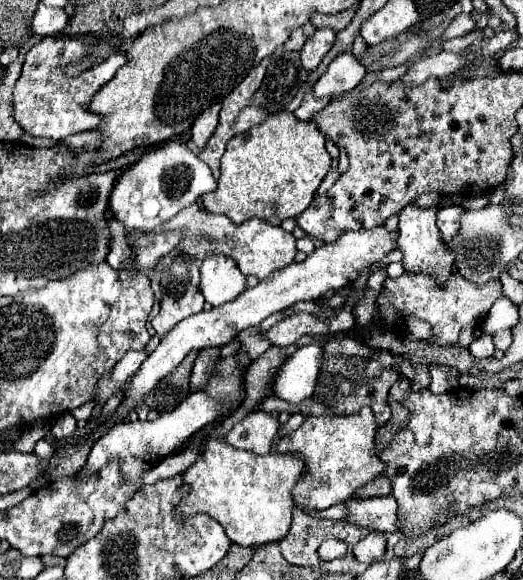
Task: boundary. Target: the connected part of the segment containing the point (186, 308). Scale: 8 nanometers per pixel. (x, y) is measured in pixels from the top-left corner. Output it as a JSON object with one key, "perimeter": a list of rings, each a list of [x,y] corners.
{"perimeter":[[[174,264],[162,276],[162,304],[158,316],[152,318],[152,328],[164,338],[180,320],[204,308],[204,296],[188,282],[188,266]]]}

